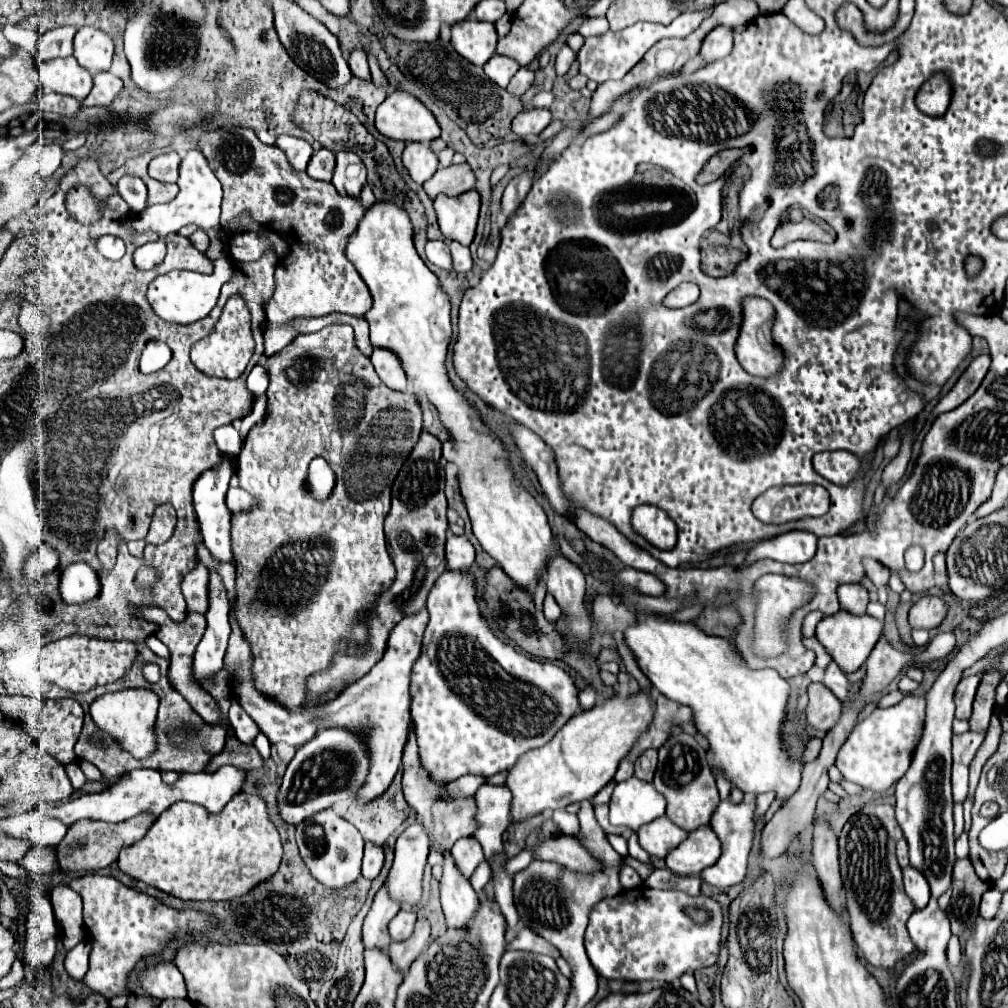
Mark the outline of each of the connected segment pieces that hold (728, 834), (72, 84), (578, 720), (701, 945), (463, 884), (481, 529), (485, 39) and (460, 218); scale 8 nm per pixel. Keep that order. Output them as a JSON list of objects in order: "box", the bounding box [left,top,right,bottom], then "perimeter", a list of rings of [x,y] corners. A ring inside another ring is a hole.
[{"box":[702,800,756,888],"perimeter":[[[722,800],[720,806],[716,808],[714,816],[712,816],[712,830],[718,834],[718,838],[722,840],[722,856],[718,858],[718,862],[712,868],[706,868],[702,872],[702,880],[706,880],[708,884],[716,886],[716,888],[728,888],[734,884],[740,884],[746,876],[746,864],[748,864],[748,854],[752,848],[752,838],[754,838],[754,826],[756,826],[756,802],[740,802],[734,804],[732,800]]]},{"box":[38,56,92,102],"perimeter":[[[74,56],[38,62],[42,90],[58,92],[82,102],[92,90],[92,74],[84,70]]]},{"box":[504,688,656,822],"perimeter":[[[642,688],[638,690],[638,694],[632,694],[632,696],[612,696],[602,704],[572,716],[548,744],[520,756],[520,760],[516,762],[516,768],[508,770],[506,782],[504,782],[504,786],[510,788],[512,792],[512,808],[510,808],[512,822],[530,820],[532,816],[548,812],[548,808],[556,810],[556,808],[566,808],[572,802],[592,800],[614,778],[620,760],[632,750],[640,734],[648,730],[648,726],[652,724],[654,710],[656,710],[656,704],[654,704],[654,698],[650,696],[650,690]]]},{"box":[586,886,722,984],"perimeter":[[[646,886],[626,890],[620,896],[604,898],[590,912],[590,924],[586,928],[586,952],[594,966],[594,970],[608,980],[658,980],[660,984],[668,984],[678,980],[684,972],[696,972],[700,968],[708,968],[716,962],[720,954],[720,934],[722,934],[722,908],[720,902],[710,896],[688,896],[680,890],[652,890]],[[686,906],[704,906],[712,912],[712,918],[706,924],[694,924],[686,914]]]},{"box":[440,852,478,928],"perimeter":[[[444,852],[444,872],[440,880],[440,900],[448,928],[468,928],[476,910],[478,894],[456,868],[452,852]]]},{"box":[346,202,556,590],"perimeter":[[[376,202],[372,208],[366,210],[364,218],[360,220],[356,232],[348,240],[346,256],[356,266],[358,274],[366,282],[374,306],[364,316],[370,324],[370,342],[374,348],[388,348],[396,352],[406,376],[412,378],[412,388],[416,396],[420,392],[432,402],[440,414],[442,426],[448,430],[450,440],[444,442],[442,456],[458,466],[458,482],[460,494],[464,498],[472,532],[478,538],[480,546],[504,568],[504,572],[524,590],[534,590],[536,580],[542,576],[548,558],[556,550],[556,540],[550,532],[546,514],[542,506],[534,500],[534,496],[522,486],[522,482],[510,470],[510,456],[506,446],[498,440],[498,436],[480,420],[480,414],[468,404],[468,400],[452,386],[448,372],[446,372],[446,354],[452,340],[452,322],[450,322],[450,298],[442,292],[438,276],[420,260],[412,240],[412,222],[408,214],[392,202]]]},{"box":[452,18,496,66],"perimeter":[[[468,18],[452,26],[452,46],[468,62],[484,66],[496,52],[496,28],[490,22]]]},{"box":[434,190,480,246],"perimeter":[[[468,190],[456,198],[436,196],[434,212],[438,218],[440,232],[448,240],[456,240],[464,246],[470,246],[480,210],[480,196],[476,190]]]}]

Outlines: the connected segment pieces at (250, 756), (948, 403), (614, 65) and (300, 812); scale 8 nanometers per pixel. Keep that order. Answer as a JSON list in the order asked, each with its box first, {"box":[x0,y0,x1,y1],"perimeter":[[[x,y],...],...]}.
[{"box":[204,724,264,772],"perimeter":[[[228,724],[228,740],[226,740],[224,750],[209,762],[204,771],[216,772],[224,764],[232,764],[232,766],[244,768],[244,770],[254,770],[254,768],[264,766],[264,760],[258,754],[258,750],[254,746],[244,746],[242,742],[238,742],[230,724]]]},{"box":[936,354,990,416],"perimeter":[[[988,354],[974,358],[970,362],[970,366],[964,370],[964,374],[960,376],[960,380],[954,384],[954,388],[936,404],[936,416],[942,412],[948,412],[948,410],[954,410],[962,402],[966,402],[978,390],[988,368],[990,368],[990,356]]]},{"box":[578,8,712,84],"perimeter":[[[712,8],[708,10],[700,10],[700,12],[686,12],[680,14],[672,24],[662,26],[662,24],[650,24],[650,22],[640,22],[634,24],[630,28],[624,28],[620,32],[612,32],[608,30],[602,36],[594,36],[594,38],[586,38],[582,50],[578,52],[578,62],[580,62],[580,74],[584,74],[588,80],[594,80],[598,84],[606,82],[606,80],[620,80],[624,78],[640,60],[642,56],[652,48],[652,44],[656,44],[662,38],[684,38],[688,34],[692,34],[704,18],[708,18],[712,12]]]},{"box":[278,728,368,824],"perimeter":[[[328,728],[316,734],[314,740],[298,748],[296,756],[288,764],[284,774],[280,792],[278,792],[278,814],[286,824],[298,824],[312,814],[334,806],[336,802],[346,802],[356,796],[368,772],[368,758],[364,750],[364,742],[360,736],[340,730]]]}]

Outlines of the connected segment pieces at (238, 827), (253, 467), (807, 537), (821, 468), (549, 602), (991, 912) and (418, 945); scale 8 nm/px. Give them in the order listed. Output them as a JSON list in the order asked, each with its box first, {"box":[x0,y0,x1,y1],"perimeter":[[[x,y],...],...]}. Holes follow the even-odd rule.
[{"box":[118,792,282,900],"perimeter":[[[238,792],[220,814],[210,814],[190,802],[172,804],[142,840],[120,850],[118,868],[182,900],[230,900],[270,880],[280,860],[282,842],[268,818],[266,802],[256,794]]]},{"box":[232,326,422,712],"perimeter":[[[326,326],[316,334],[300,334],[292,344],[288,344],[276,356],[270,356],[268,360],[264,360],[262,366],[270,378],[270,386],[266,392],[268,394],[266,414],[260,424],[250,428],[250,432],[244,440],[242,452],[236,460],[238,462],[236,476],[238,476],[240,488],[250,492],[258,500],[258,504],[254,508],[250,508],[250,512],[232,514],[232,560],[234,560],[234,568],[236,568],[236,612],[234,614],[236,614],[236,622],[240,624],[240,630],[244,632],[244,638],[248,640],[250,650],[252,650],[252,678],[254,678],[256,690],[262,696],[276,700],[288,712],[300,712],[308,706],[326,706],[338,698],[338,692],[324,692],[308,704],[306,680],[314,672],[326,670],[334,660],[334,652],[338,652],[338,650],[342,650],[344,654],[352,654],[352,656],[364,652],[364,648],[368,644],[368,624],[366,622],[372,616],[372,612],[376,610],[376,600],[378,600],[380,592],[388,590],[396,578],[396,568],[394,568],[390,554],[386,550],[382,524],[384,524],[384,518],[390,510],[392,482],[394,482],[398,470],[402,468],[404,460],[408,458],[410,450],[418,442],[418,436],[422,430],[422,412],[420,412],[418,400],[412,394],[394,392],[378,380],[370,358],[366,358],[354,344],[352,326]],[[314,456],[324,456],[336,474],[336,486],[334,486],[332,494],[328,496],[328,500],[324,500],[324,502],[312,498],[312,494],[306,488],[306,468]]]},{"box":[740,530,816,568],"perimeter":[[[792,530],[776,538],[758,542],[754,548],[748,550],[740,568],[748,568],[752,562],[762,558],[770,558],[786,564],[802,564],[812,560],[814,554],[816,554],[816,536],[810,532]]]},{"box":[814,450,860,486],"perimeter":[[[846,450],[820,452],[814,456],[814,470],[838,486],[844,486],[854,480],[860,472],[860,464],[860,458]]]},{"box":[544,594,562,622],"perimeter":[[[546,594],[546,598],[544,598],[544,616],[546,616],[550,622],[556,622],[556,620],[560,618],[560,614],[562,614],[562,610],[560,610],[560,606],[556,604],[556,600],[552,600],[552,594]]]},{"box":[980,888,1002,918],"perimeter":[[[996,888],[986,890],[984,896],[982,896],[982,902],[980,902],[980,916],[982,916],[982,918],[992,918],[992,916],[996,916],[998,906],[1000,906],[1000,898],[1002,898],[1002,894],[996,892]]]},{"box":[388,918,430,970],"perimeter":[[[418,918],[412,936],[402,942],[392,942],[388,952],[392,962],[400,970],[408,970],[410,964],[416,960],[416,956],[420,956],[420,952],[428,946],[428,942],[430,942],[430,924],[426,918]]]}]

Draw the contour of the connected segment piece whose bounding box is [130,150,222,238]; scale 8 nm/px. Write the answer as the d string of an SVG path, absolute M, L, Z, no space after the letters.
M190 150L180 162L180 178L178 178L178 196L170 204L156 204L140 212L136 218L130 220L130 228L134 234L156 232L160 238L166 238L170 232L178 232L182 226L194 224L202 230L220 224L220 200L222 200L222 186L214 172L210 170L204 154L200 150Z

